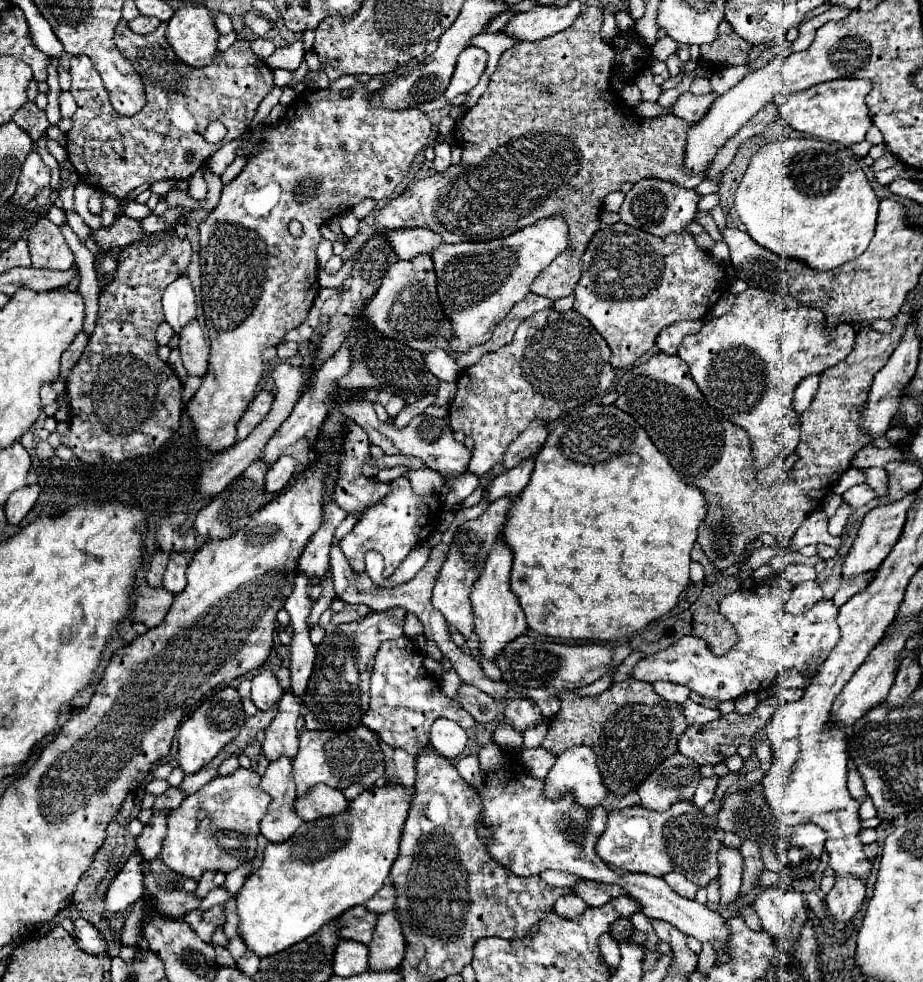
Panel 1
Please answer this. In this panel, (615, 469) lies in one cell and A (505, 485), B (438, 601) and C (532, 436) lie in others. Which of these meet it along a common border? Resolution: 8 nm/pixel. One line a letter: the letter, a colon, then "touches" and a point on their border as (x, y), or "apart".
A: touches (529, 479)
B: touches (506, 517)
C: touches (543, 443)

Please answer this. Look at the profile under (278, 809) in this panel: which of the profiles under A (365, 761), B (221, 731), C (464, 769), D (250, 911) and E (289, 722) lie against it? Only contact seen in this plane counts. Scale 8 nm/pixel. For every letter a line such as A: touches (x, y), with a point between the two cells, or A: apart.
A: touches (293, 778)
B: apart
C: apart
D: touches (289, 837)
E: touches (281, 757)

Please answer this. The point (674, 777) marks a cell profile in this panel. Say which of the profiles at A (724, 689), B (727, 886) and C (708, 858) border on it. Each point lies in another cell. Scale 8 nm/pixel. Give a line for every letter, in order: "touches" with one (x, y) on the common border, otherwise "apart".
A: apart
B: apart
C: touches (665, 809)

